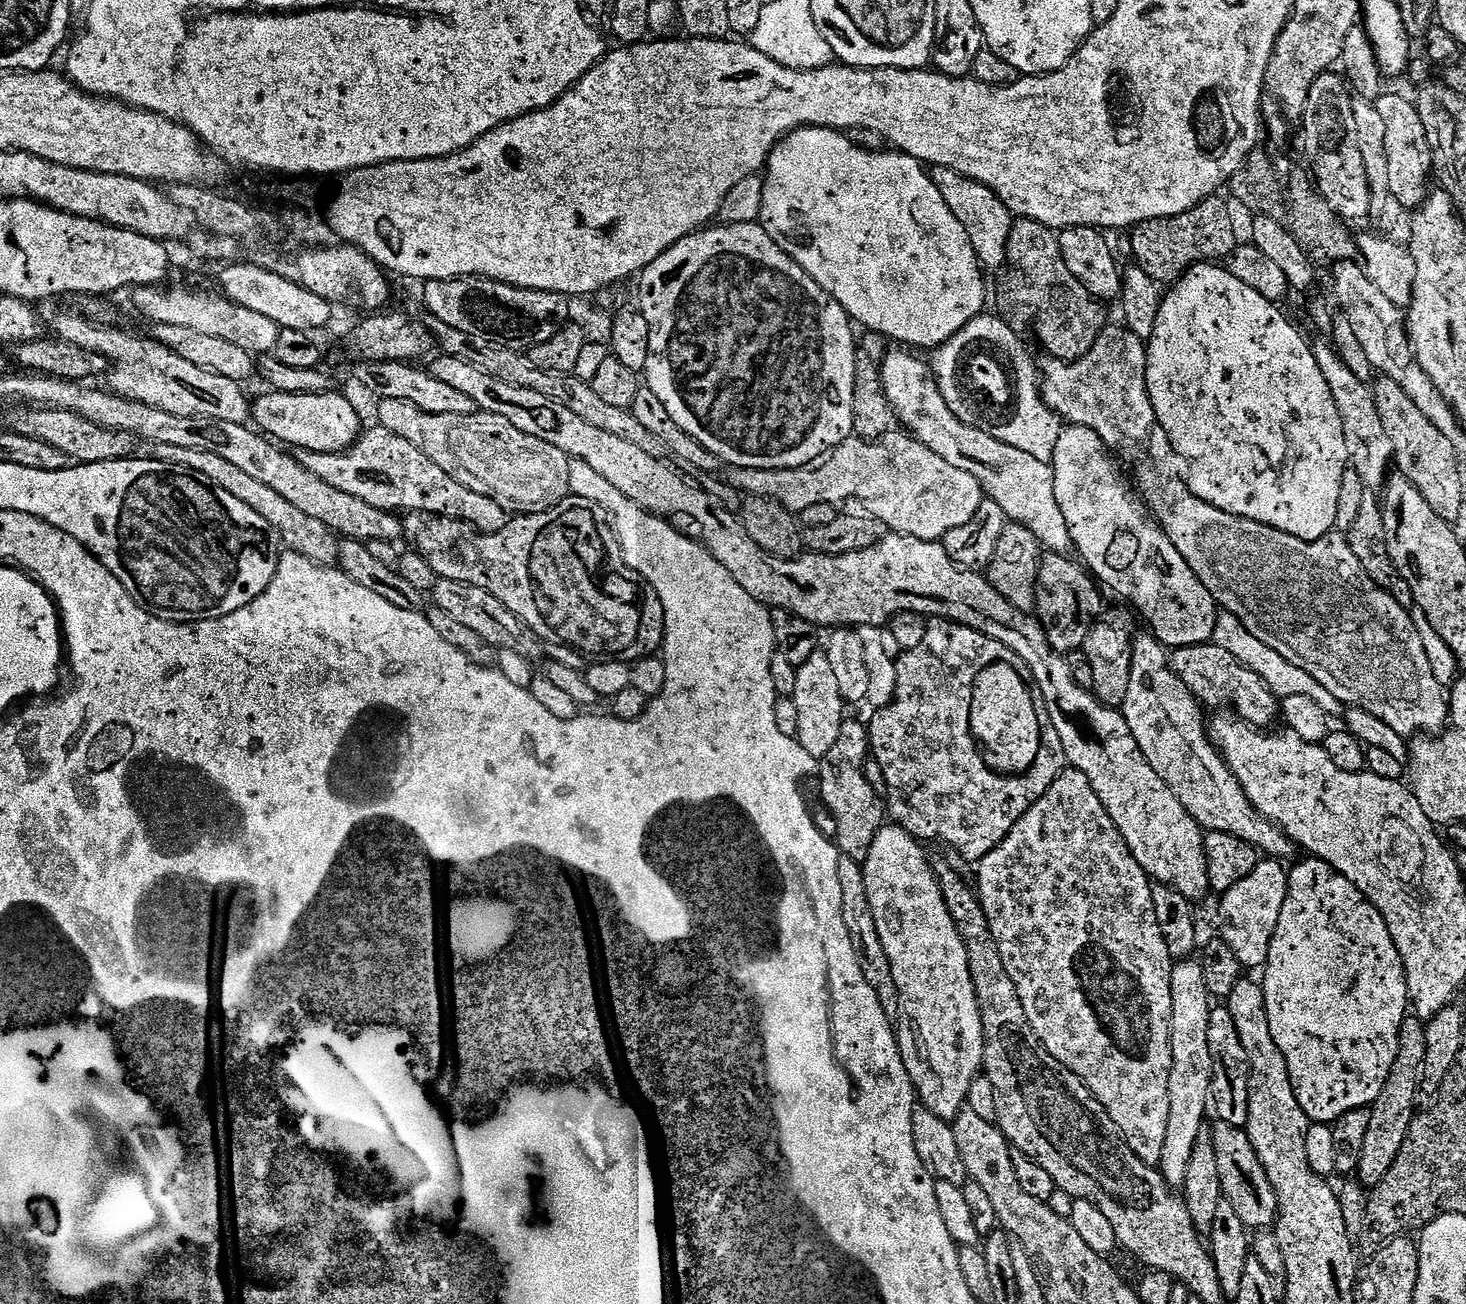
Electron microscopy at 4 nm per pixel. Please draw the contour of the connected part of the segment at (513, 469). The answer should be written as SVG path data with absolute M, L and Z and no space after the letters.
M381 400L378 407L379 427L406 438L406 442L414 442L434 466L442 466L450 478L462 482L474 494L494 498L509 514L529 516L545 512L567 500L572 491L569 456L562 454L551 439L543 440L498 414L479 410L469 416L430 414L401 400Z

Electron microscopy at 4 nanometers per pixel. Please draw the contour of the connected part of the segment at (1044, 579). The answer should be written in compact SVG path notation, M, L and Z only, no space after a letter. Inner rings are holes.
M1048 554L1036 573L1035 615L1039 617L1046 638L1054 650L1067 654L1083 649L1086 634L1101 615L1102 588L1079 559L1068 554ZM1072 559L1072 560L1071 560Z

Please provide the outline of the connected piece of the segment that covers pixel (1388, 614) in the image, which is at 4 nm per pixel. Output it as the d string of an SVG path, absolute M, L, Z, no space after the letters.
M1127 326L1112 327L1104 327L1098 334L1094 346L1090 346L1090 350L1076 360L1044 358L1044 361L1039 361L1038 383L1040 397L1044 400L1044 404L1050 406L1050 410L1056 413L1061 421L1086 426L1090 430L1094 430L1094 434L1098 434L1098 438L1102 438L1109 453L1126 469L1137 494L1144 499L1144 505L1148 507L1154 519L1160 523L1160 528L1166 534L1166 538L1170 538L1170 542L1174 542L1174 550L1178 550L1178 554L1182 554L1182 558L1186 558L1190 570L1194 570L1194 574L1198 574L1202 586L1206 586L1206 590L1210 590L1217 605L1223 611L1238 617L1242 626L1246 626L1246 630L1250 630L1250 634L1254 634L1254 638L1258 638L1258 642L1266 642L1266 646L1270 646L1270 650L1278 650L1278 654L1282 654L1282 658L1286 658L1286 662L1294 662L1294 666L1306 670L1306 674L1310 674L1310 678L1318 678L1318 682L1322 682L1322 686L1326 686L1326 690L1330 690L1330 694L1334 694L1334 698L1340 701L1341 705L1365 708L1367 712L1374 714L1374 718L1386 722L1386 726L1393 728L1399 736L1412 738L1417 734L1439 733L1449 723L1450 704L1446 699L1446 688L1440 685L1443 684L1441 677L1434 674L1434 670L1430 666L1430 658L1426 654L1426 646L1422 646L1422 638L1425 633L1421 629L1416 629L1416 624L1412 621L1411 614L1408 613L1409 609L1396 601L1390 593L1379 588L1369 578L1362 562L1358 562L1358 558L1354 558L1354 550L1350 550L1347 539L1343 535L1329 534L1317 540L1294 538L1282 530L1274 530L1274 526L1269 524L1254 522L1250 518L1240 518L1234 514L1226 514L1226 510L1218 510L1218 506L1214 506L1210 502L1202 502L1202 498L1195 496L1190 490L1187 479L1182 475L1182 461L1177 456L1166 430L1162 430L1162 426L1158 422L1158 414L1154 414L1154 406L1150 402L1150 394L1146 386L1148 350L1145 341L1137 338Z

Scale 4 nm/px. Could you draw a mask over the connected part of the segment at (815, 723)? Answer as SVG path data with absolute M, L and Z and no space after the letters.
M818 650L796 669L794 694L791 698L798 711L796 740L811 757L819 760L834 746L844 723L846 711L827 651Z

